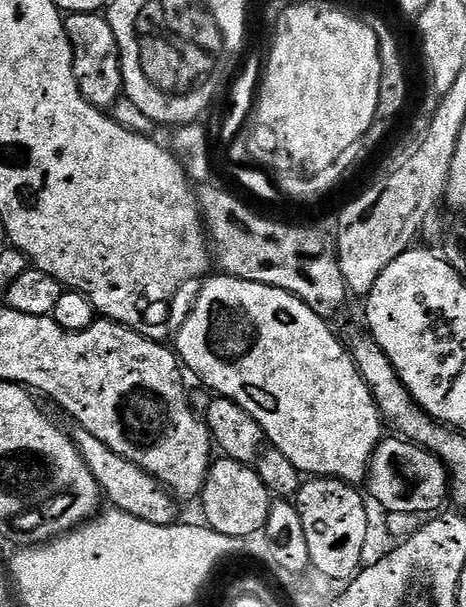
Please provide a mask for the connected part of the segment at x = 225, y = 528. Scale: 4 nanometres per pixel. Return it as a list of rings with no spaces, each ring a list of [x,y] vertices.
[[[217,458],[210,463],[209,473],[199,497],[205,511],[204,523],[219,534],[238,538],[253,536],[262,531],[267,522],[271,497],[256,467],[240,464],[228,458]]]

